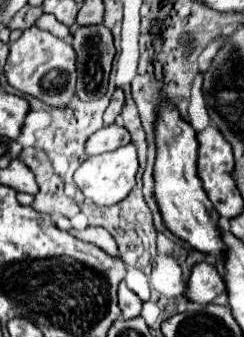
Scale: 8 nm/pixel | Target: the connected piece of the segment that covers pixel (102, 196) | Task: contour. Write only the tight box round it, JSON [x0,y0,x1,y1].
[74,143,138,205]

